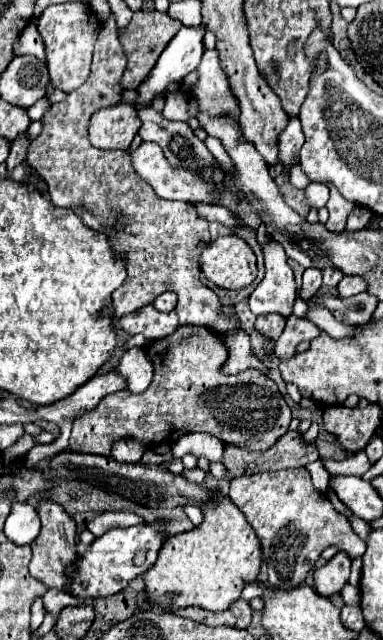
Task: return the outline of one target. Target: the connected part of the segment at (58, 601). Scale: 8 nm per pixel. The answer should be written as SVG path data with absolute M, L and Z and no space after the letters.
M56 588L48 590L42 597L42 600L45 611L51 612L56 617L62 608L66 608L66 606L76 606L76 604L78 604L78 600L76 600L74 596L66 594L64 590L56 590Z

